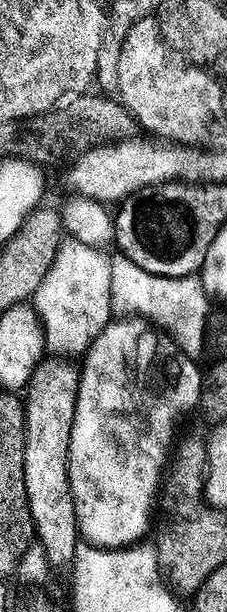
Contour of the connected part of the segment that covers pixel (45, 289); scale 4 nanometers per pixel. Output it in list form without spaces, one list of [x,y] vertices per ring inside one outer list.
[[[45,272],[43,281],[34,290],[34,310],[44,328],[47,352],[60,359],[75,358],[75,353],[85,354],[102,330],[113,324],[111,285],[104,281],[104,273],[56,273],[50,277]]]

